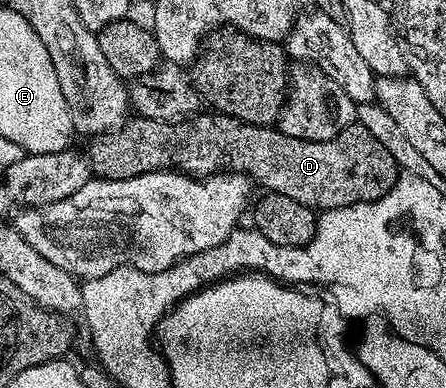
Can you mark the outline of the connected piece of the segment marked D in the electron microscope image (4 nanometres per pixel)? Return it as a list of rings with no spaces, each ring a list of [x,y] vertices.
[[[200,111],[176,122],[135,115],[124,121],[123,126],[115,132],[100,133],[86,143],[85,156],[91,165],[92,174],[104,181],[133,179],[142,173],[170,169],[200,179],[206,179],[213,173],[242,173],[244,177],[250,177],[258,188],[260,185],[260,190],[289,195],[289,199],[297,199],[297,203],[305,203],[305,207],[316,211],[349,207],[362,201],[376,201],[395,186],[395,180],[401,175],[393,155],[389,155],[383,144],[358,123],[345,127],[345,131],[333,135],[333,139],[310,141],[293,139],[293,135],[285,135],[278,127],[245,123],[236,117],[214,111]]]

